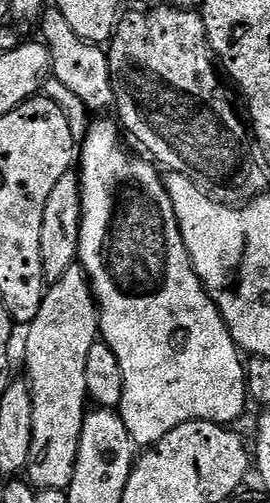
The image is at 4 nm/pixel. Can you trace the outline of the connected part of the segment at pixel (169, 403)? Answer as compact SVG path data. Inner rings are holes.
M104 118L92 127L89 125L78 154L78 262L88 273L92 293L100 308L102 341L112 349L114 356L118 356L122 368L124 387L118 413L137 447L147 448L162 440L166 432L174 432L174 428L187 422L232 424L243 412L244 402L249 401L246 362L240 359L242 351L232 339L220 309L200 283L192 257L182 240L180 221L161 171L151 161L143 162L127 154L120 143L121 127L113 119L112 122Z

